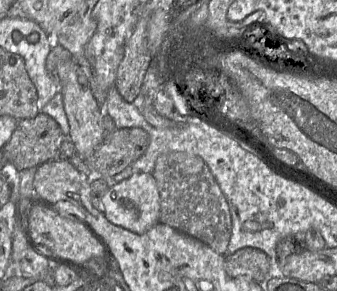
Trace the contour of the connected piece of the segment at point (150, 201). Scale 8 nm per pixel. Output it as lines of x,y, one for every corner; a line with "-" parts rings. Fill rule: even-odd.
135,173
125,180
110,185
101,203
103,214
108,221
133,233
143,234
159,223
160,196
156,181
150,173

